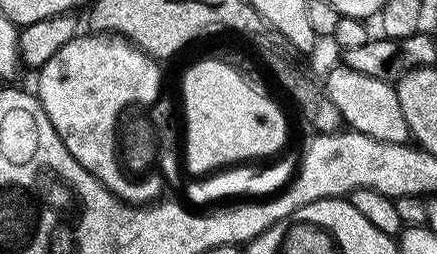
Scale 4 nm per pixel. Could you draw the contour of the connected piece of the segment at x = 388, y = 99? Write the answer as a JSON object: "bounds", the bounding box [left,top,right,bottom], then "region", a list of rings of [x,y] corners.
{"bounds":[327,67,410,145],"region":[[[340,67],[330,75],[327,92],[331,103],[339,107],[342,122],[352,132],[362,133],[388,145],[410,144],[409,124],[403,115],[403,107],[399,103],[396,88],[390,82],[369,78],[365,74],[360,74],[359,71]]]}

